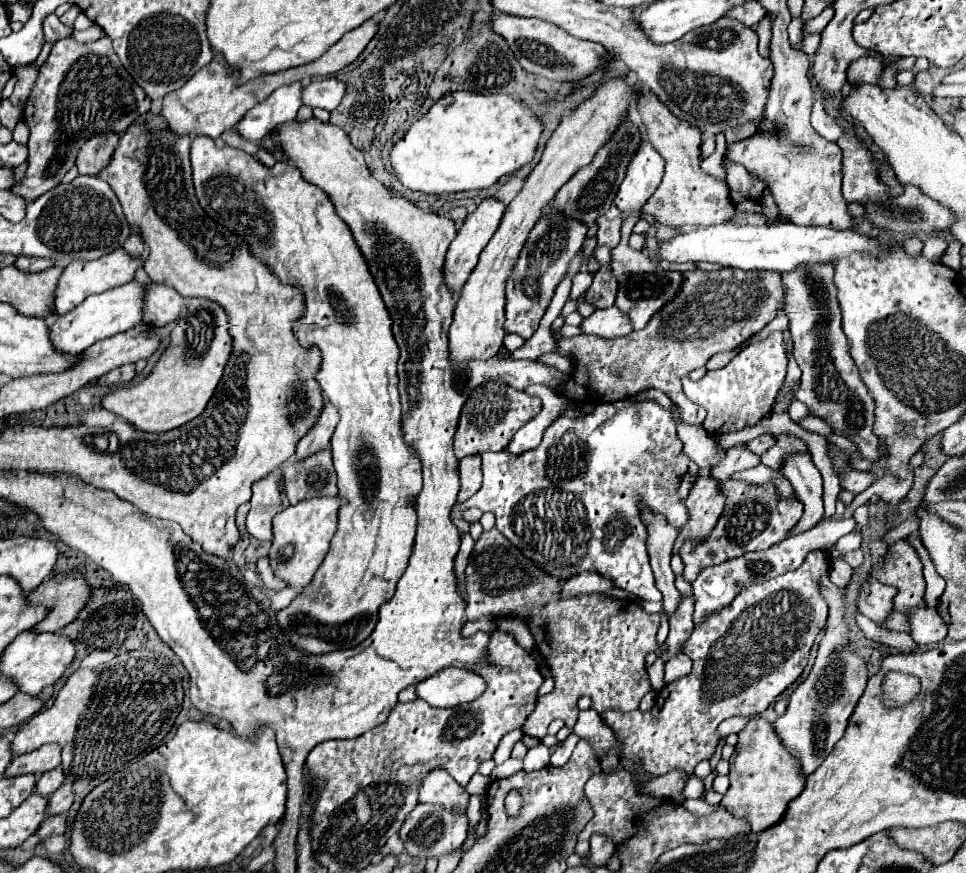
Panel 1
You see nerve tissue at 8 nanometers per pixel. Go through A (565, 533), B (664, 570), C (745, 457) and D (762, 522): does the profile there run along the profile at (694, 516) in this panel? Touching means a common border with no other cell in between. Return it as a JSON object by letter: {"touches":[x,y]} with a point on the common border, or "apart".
{"A":{"touches":[685,504]},"B":{"touches":[675,540]},"C":{"touches":[714,479]},"D":{"touches":[715,522]}}

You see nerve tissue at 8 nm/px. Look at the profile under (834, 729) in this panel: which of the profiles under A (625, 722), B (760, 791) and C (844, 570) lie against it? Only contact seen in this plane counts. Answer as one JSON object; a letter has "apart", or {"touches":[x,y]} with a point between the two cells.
{"A":{"touches":[823,596]},"B":{"touches":[788,752]},"C":{"touches":[834,583]}}

